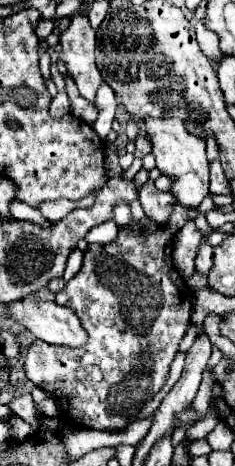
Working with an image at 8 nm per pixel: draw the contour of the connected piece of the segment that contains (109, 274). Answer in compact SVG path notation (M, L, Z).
M172 203L172 219L168 223L152 223L146 219L144 229L146 235L134 235L140 231L140 225L130 223L130 227L120 227L118 237L108 245L90 245L84 253L84 261L80 271L64 285L62 291L56 293L56 303L72 307L84 329L88 331L88 343L80 349L66 349L60 345L48 345L44 341L34 341L26 355L26 375L28 379L44 389L46 393L58 399L62 417L68 419L74 427L88 429L106 429L120 431L128 425L128 419L134 417L144 403L148 403L168 379L170 363L178 353L178 345L190 325L190 305L192 295L188 295L188 287L180 273L172 265L172 245L176 233L188 223L188 213L192 209L180 203Z

